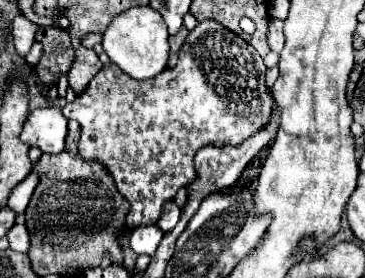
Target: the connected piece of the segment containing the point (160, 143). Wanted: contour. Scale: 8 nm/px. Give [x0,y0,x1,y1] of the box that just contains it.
[63,19,273,229]

